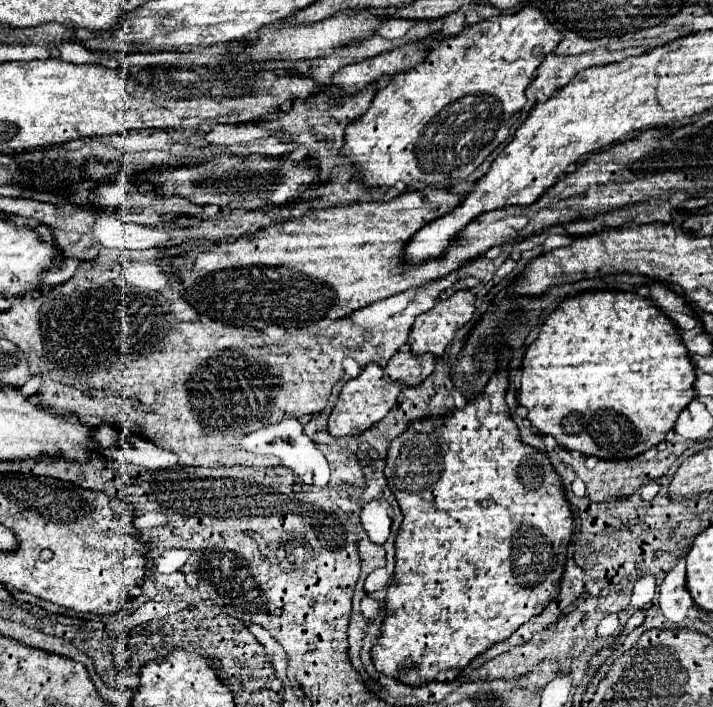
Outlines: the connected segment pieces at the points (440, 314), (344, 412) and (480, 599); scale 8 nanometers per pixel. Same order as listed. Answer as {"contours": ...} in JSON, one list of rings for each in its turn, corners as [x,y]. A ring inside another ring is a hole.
{"contours":[[[[458,290],[448,300],[436,302],[436,306],[420,314],[410,332],[410,350],[414,354],[442,356],[452,342],[458,328],[462,328],[474,314],[476,296],[470,290]]],[[[368,364],[358,378],[352,378],[342,386],[342,392],[340,392],[340,396],[338,396],[338,400],[332,408],[332,414],[328,418],[328,432],[336,438],[356,436],[362,430],[374,426],[376,422],[380,422],[396,406],[396,398],[398,398],[400,390],[402,390],[400,382],[386,380],[382,376],[380,366]]],[[[502,362],[476,400],[442,418],[412,422],[388,450],[384,476],[404,520],[396,536],[396,568],[386,594],[386,618],[370,656],[380,674],[408,686],[422,686],[436,680],[440,672],[468,666],[478,654],[538,616],[560,590],[574,518],[548,456],[520,442],[504,402],[506,372],[508,364]],[[424,444],[438,444],[438,448],[424,450]],[[432,466],[440,466],[434,468],[438,470],[434,482]]]]}

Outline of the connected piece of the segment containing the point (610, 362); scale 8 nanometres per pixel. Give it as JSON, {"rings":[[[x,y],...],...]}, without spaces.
{"rings":[[[594,289],[568,298],[558,304],[554,312],[546,316],[546,320],[540,326],[538,338],[526,348],[526,354],[522,358],[522,384],[520,384],[520,396],[518,402],[528,410],[526,418],[532,422],[532,426],[542,432],[544,436],[554,436],[554,440],[564,446],[566,450],[576,450],[586,456],[598,456],[604,460],[618,460],[618,458],[636,458],[648,448],[660,444],[668,430],[674,428],[674,422],[678,414],[684,410],[684,406],[696,396],[694,394],[694,382],[696,382],[696,370],[686,354],[686,348],[680,342],[680,336],[676,332],[676,326],[666,318],[666,314],[656,308],[648,298],[642,298],[630,291]]]}

